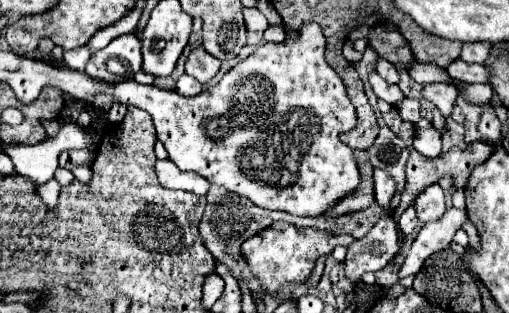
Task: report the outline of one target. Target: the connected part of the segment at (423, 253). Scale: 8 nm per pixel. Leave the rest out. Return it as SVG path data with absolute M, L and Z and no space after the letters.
M450 208L446 210L446 214L432 224L424 224L422 230L418 232L406 260L404 266L400 268L402 276L408 274L418 274L420 268L424 266L424 262L432 256L438 254L442 250L446 250L456 234L458 228L462 228L462 224L468 220L466 210L458 210L458 208Z

